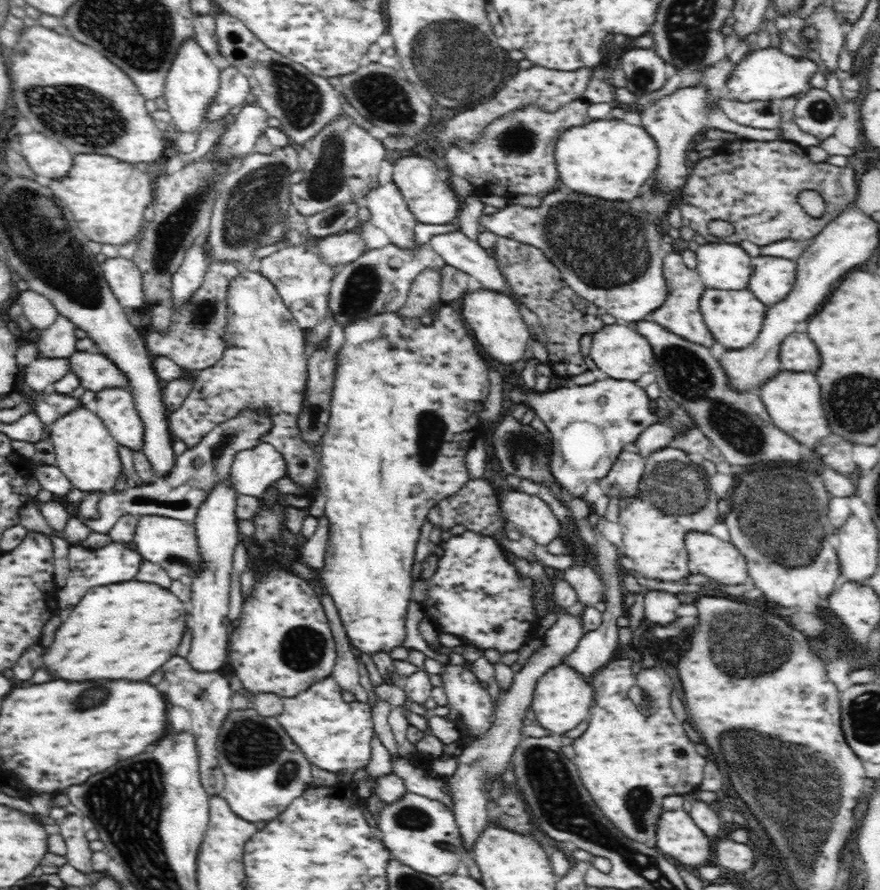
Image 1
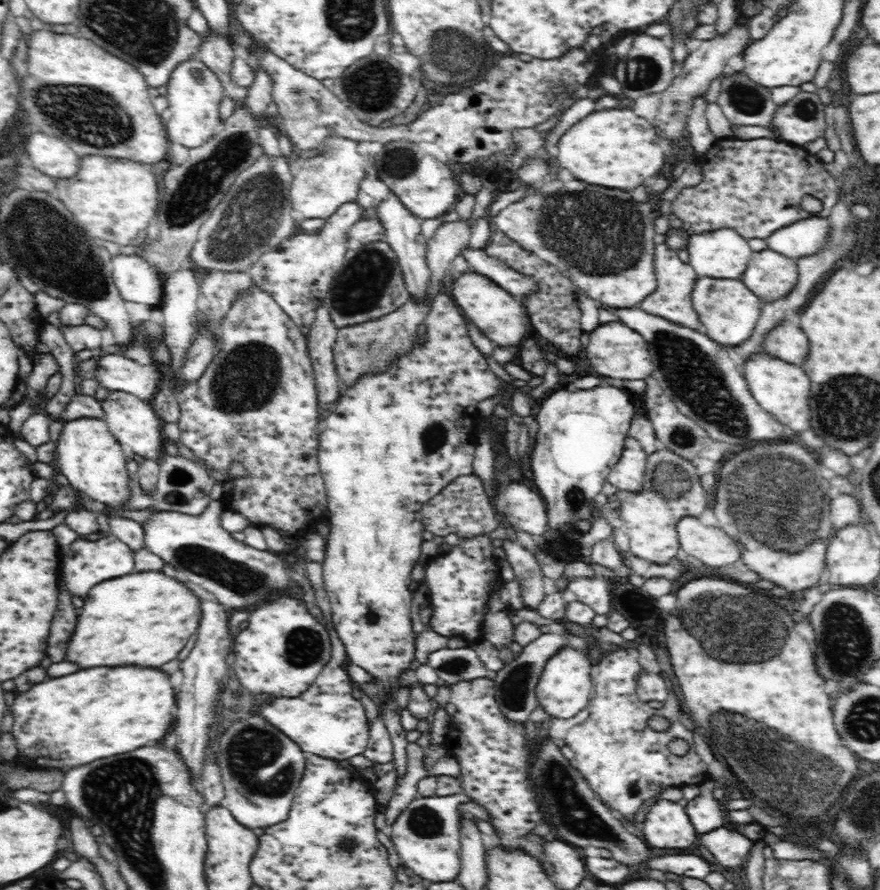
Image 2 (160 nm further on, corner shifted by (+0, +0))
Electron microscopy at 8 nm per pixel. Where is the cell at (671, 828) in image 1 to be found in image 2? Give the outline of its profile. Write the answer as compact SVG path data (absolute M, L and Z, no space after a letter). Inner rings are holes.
M658 797L652 802L654 804L648 806L646 819L640 825L649 846L656 846L658 850L686 850L696 840L700 840L684 806L677 804L676 801Z

